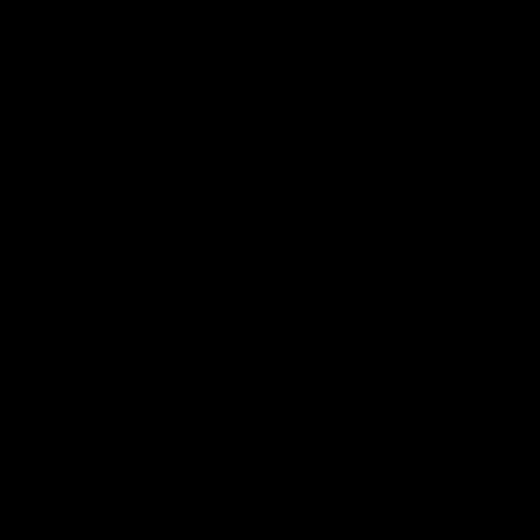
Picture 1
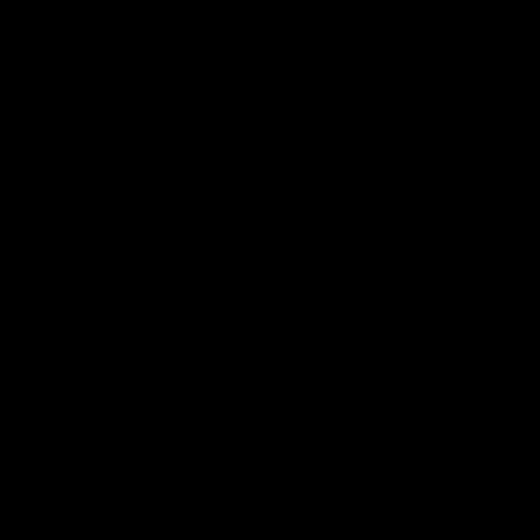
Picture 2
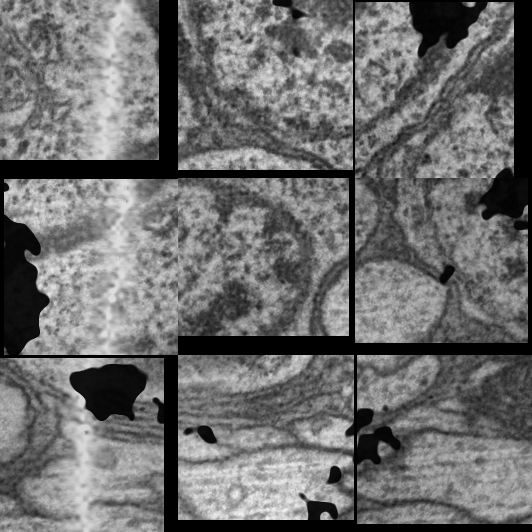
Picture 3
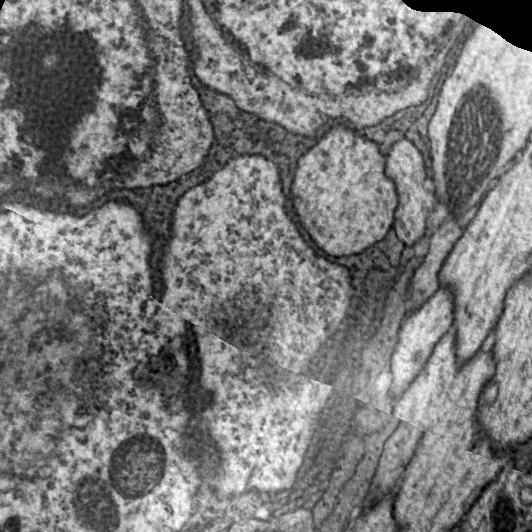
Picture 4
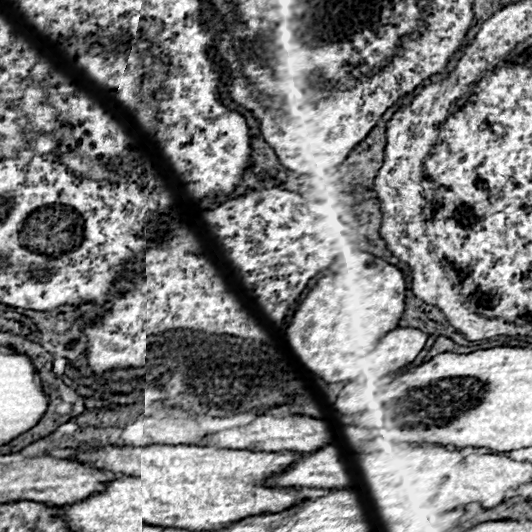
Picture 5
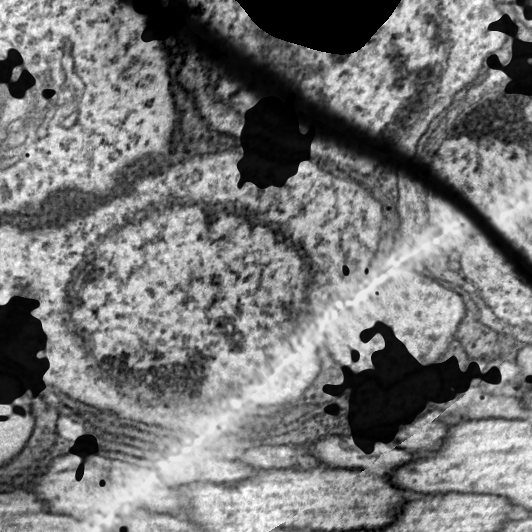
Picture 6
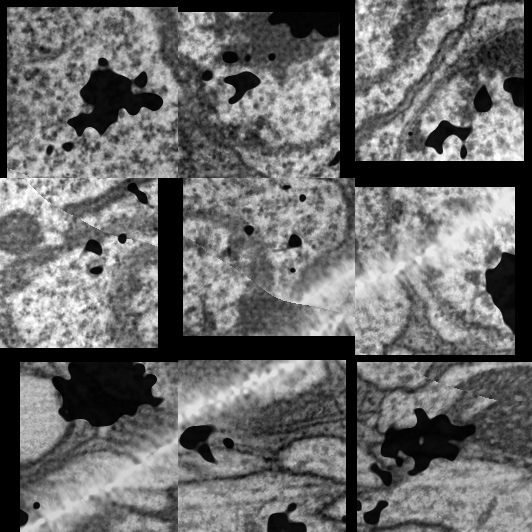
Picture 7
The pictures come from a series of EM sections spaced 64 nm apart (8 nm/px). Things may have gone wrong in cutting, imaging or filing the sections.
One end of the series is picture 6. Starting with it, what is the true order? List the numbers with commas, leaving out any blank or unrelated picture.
6, 3, 7, 4, 5

